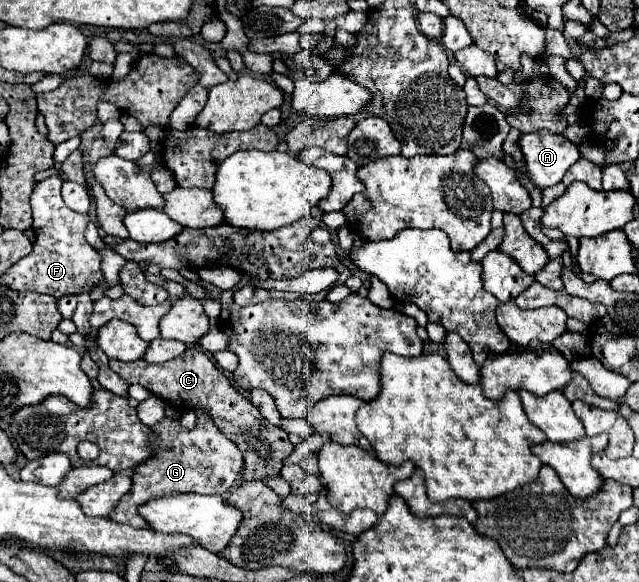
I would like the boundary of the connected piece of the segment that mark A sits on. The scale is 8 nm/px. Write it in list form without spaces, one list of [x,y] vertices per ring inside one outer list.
[[[549,131],[521,135],[517,145],[527,165],[527,177],[541,189],[557,185],[565,171],[579,159],[577,145]]]

